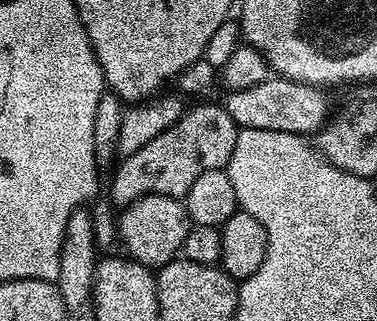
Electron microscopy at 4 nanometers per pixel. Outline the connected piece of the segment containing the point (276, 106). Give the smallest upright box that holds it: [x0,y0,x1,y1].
[224,74,331,138]

